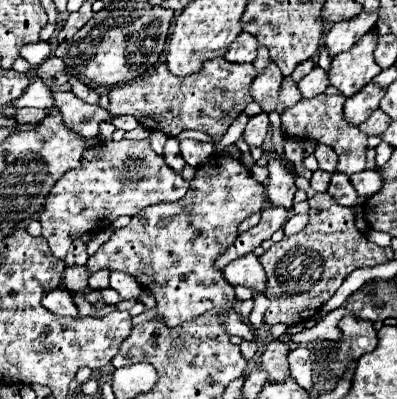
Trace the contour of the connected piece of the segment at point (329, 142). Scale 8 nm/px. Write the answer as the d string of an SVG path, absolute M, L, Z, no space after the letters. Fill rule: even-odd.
M324 93L311 98L302 98L298 104L294 104L292 108L286 108L282 114L282 126L286 130L286 136L296 136L296 138L312 138L316 142L322 142L330 148L336 150L340 162L338 162L338 172L344 174L354 174L366 168L366 140L368 136L364 136L356 126L348 124L342 116L342 108L344 108L346 98L342 94L336 96L328 96Z

